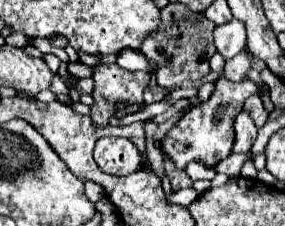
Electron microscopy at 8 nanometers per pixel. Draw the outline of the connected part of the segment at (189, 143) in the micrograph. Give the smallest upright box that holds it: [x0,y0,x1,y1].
[161,78,269,170]

